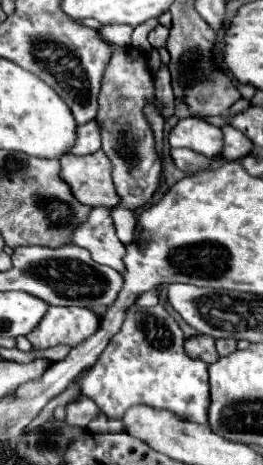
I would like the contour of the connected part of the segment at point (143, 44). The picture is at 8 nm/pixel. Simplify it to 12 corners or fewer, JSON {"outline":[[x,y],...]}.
{"outline":[[150,19],[137,26],[131,37],[132,46],[148,52],[148,33],[158,25]]}

